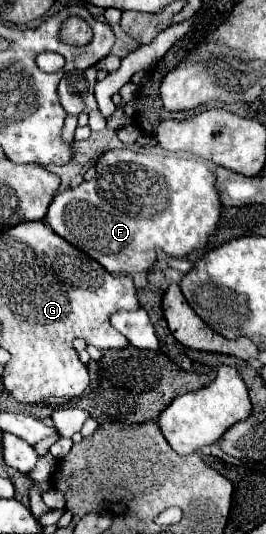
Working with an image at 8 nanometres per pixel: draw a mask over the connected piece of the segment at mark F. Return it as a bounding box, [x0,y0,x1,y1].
[45,149,221,273]

